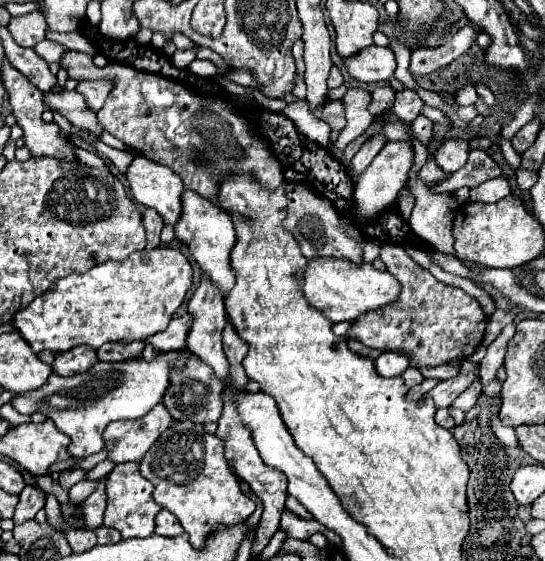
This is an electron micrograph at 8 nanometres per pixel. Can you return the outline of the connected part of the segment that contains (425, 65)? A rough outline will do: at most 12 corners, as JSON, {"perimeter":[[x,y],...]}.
{"perimeter":[[462,27],[442,47],[414,49],[412,75],[448,65],[476,41],[474,27]]}

